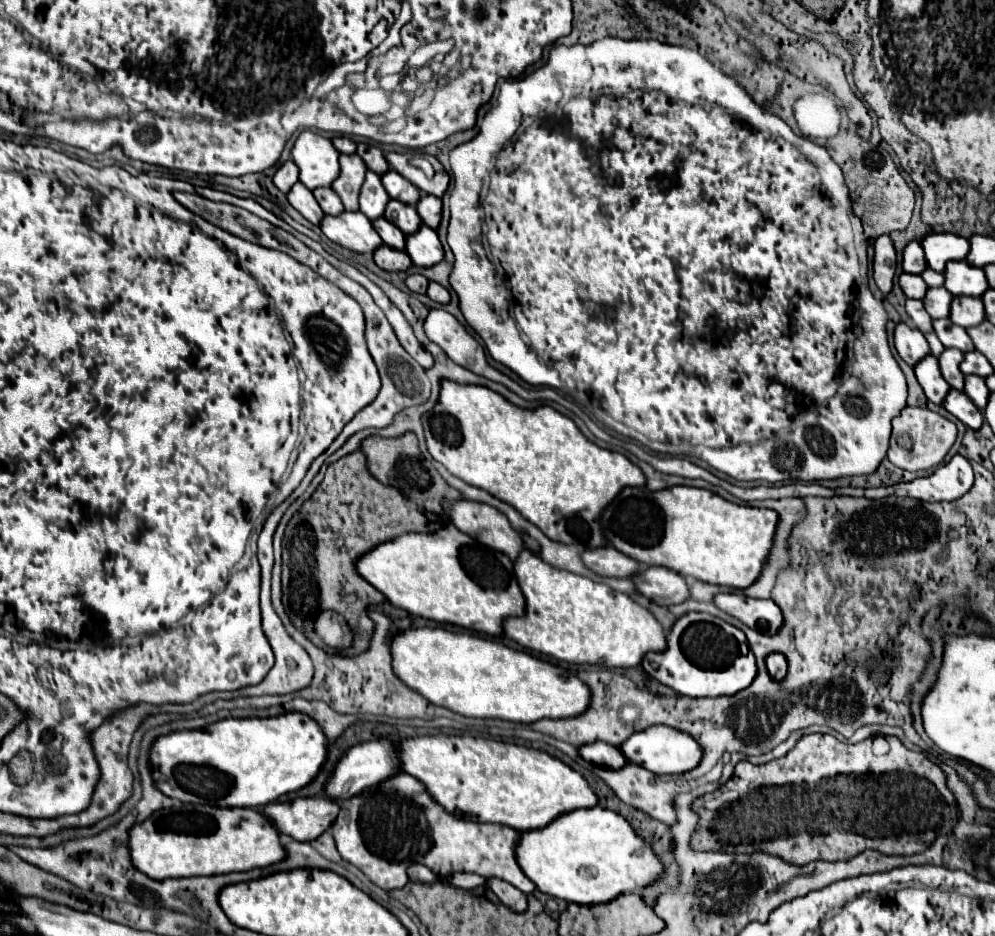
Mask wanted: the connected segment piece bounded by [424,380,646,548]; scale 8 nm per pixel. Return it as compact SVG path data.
M444 380L440 400L424 430L432 458L444 464L452 476L508 502L526 520L536 524L550 540L562 544L582 544L584 548L608 546L610 542L602 536L602 528L598 524L602 508L606 508L606 504L610 504L622 488L646 486L646 476L642 476L642 470L636 464L620 452L598 448L570 418L562 416L554 408L540 406L536 410L522 410L488 388L462 386Z

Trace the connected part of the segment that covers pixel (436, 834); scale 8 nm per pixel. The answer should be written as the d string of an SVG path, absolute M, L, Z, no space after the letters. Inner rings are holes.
M406 772L396 774L372 788L366 788L364 792L356 794L348 800L342 800L340 808L342 810L330 828L340 856L346 862L360 868L370 878L370 882L374 882L382 890L402 888L408 882L406 868L410 864L424 864L442 880L450 878L454 872L474 872L484 878L498 876L498 878L510 882L512 886L516 886L518 890L522 890L524 894L536 890L534 882L530 882L528 876L520 872L520 866L516 862L514 848L520 842L518 830L514 830L510 826L502 826L502 824L468 822L468 820L456 818L450 812L444 812L444 808L436 800L432 800L432 796L426 792L426 786L420 780L414 780L414 776L410 776Z

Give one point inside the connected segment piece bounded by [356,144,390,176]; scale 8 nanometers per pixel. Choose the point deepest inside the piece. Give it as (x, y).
(374, 157)

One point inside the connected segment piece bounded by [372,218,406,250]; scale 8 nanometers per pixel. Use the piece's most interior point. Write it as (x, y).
(392, 235)

